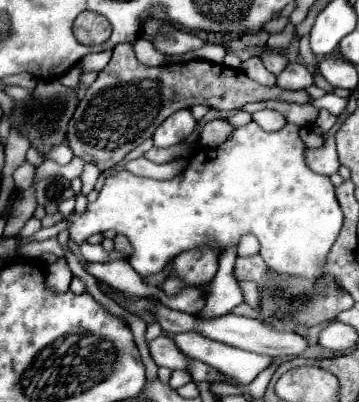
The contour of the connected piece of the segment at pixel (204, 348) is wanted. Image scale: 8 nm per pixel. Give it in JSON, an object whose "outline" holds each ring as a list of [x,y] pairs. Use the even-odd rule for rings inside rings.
{"outline":[[[194,331],[176,335],[174,343],[188,357],[208,363],[210,367],[236,379],[240,385],[250,385],[266,367],[272,365],[272,359],[268,355],[264,357],[256,353],[246,353],[236,347],[228,347],[224,343],[206,339]]]}

